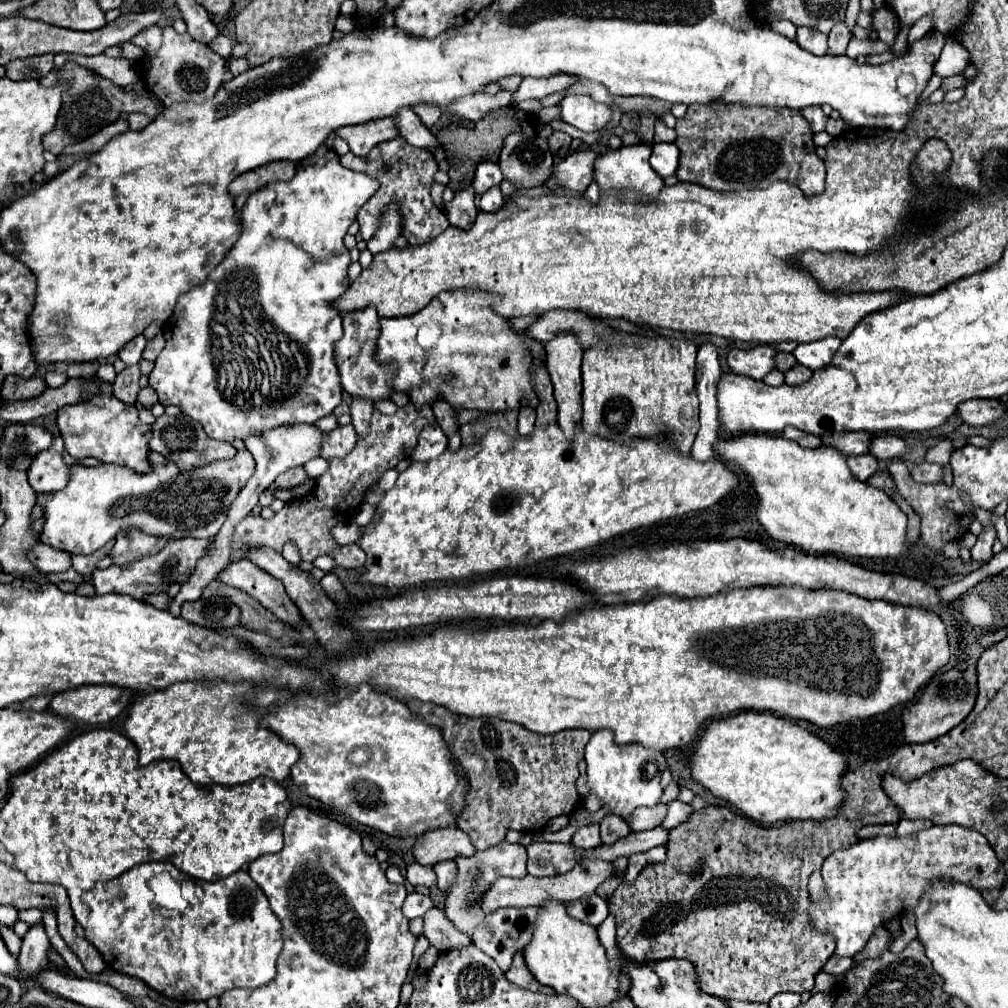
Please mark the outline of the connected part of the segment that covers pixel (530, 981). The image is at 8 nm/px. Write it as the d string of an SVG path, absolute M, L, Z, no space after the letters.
M518 952L514 956L514 962L512 962L512 968L508 970L508 982L520 986L520 988L526 988L526 990L532 990L532 992L540 992L540 994L554 994L554 990L550 986L542 986L540 982L536 982L536 978L532 978L530 970L524 966L524 960L522 960L522 952Z

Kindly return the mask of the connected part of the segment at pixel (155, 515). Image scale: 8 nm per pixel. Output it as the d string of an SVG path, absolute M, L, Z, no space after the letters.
M238 450L236 458L224 460L220 466L214 462L212 474L210 464L182 472L172 460L152 464L146 474L136 474L130 468L114 464L100 464L96 468L74 464L70 466L66 488L52 494L38 494L38 504L46 510L40 538L42 544L70 554L92 554L118 532L134 528L166 538L214 538L228 516L228 504L236 500L252 474L254 458L248 450Z

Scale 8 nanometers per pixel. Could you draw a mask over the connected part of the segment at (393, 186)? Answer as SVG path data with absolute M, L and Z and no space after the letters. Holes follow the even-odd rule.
M396 138L396 140L380 142L364 158L358 158L352 152L348 152L340 158L340 162L342 162L342 166L354 168L354 170L360 170L360 164L372 164L372 174L380 182L380 190L360 208L358 218L356 218L360 224L360 234L364 240L372 238L372 234L378 228L378 218L380 218L384 206L388 206L390 202L398 202L402 214L406 214L404 236L408 238L410 244L424 244L424 242L436 238L438 234L442 234L450 226L446 214L434 206L432 196L430 196L430 188L434 184L434 174L438 172L438 162L434 160L434 154L430 150L414 148L404 138ZM390 168L398 170L396 178L386 178L386 172Z

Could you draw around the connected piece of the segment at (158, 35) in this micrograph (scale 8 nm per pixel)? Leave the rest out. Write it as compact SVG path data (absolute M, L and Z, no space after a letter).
M158 24L154 26L148 26L146 30L142 30L140 34L136 34L132 38L132 42L140 48L144 48L146 52L152 52L152 50L158 50L160 48L160 42L162 42L162 28Z

